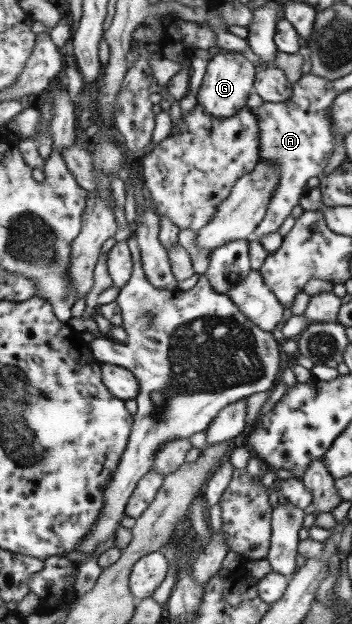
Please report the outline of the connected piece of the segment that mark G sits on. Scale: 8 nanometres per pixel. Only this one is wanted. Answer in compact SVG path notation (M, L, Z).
M223 49L217 50L208 61L197 93L197 104L202 104L206 111L214 117L235 116L237 112L247 108L249 93L253 92L258 71L259 68L253 64L252 56Z

